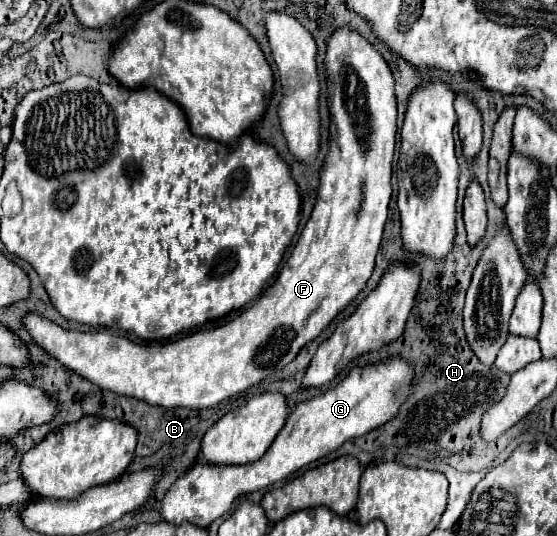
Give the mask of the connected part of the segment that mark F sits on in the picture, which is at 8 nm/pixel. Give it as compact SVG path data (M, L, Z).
M338 29L326 41L324 57L326 81L328 81L328 111L330 111L330 141L328 155L318 173L316 203L312 215L292 249L292 255L280 269L274 283L256 299L248 309L244 309L236 319L226 325L206 329L200 333L186 335L178 341L166 345L138 345L120 335L110 333L78 333L66 331L56 323L42 319L40 315L28 313L24 325L34 337L34 341L54 359L58 359L68 369L86 377L102 389L110 389L120 395L136 397L160 407L188 407L188 409L210 409L218 403L246 391L248 387L260 383L264 377L284 369L298 351L312 339L316 339L322 329L364 289L368 277L374 269L374 257L380 247L382 229L388 217L388 201L392 195L392 157L394 157L394 137L396 137L396 97L394 79L388 63L374 49L366 37L354 33L352 29Z

